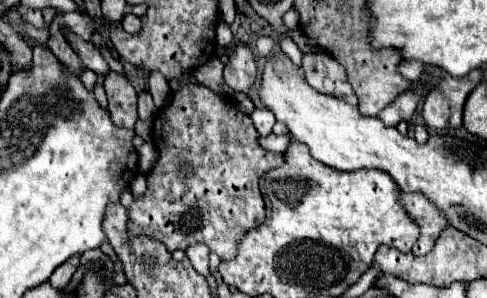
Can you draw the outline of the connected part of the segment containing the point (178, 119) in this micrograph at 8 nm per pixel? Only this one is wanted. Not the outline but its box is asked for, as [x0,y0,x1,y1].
[129,83,283,261]

